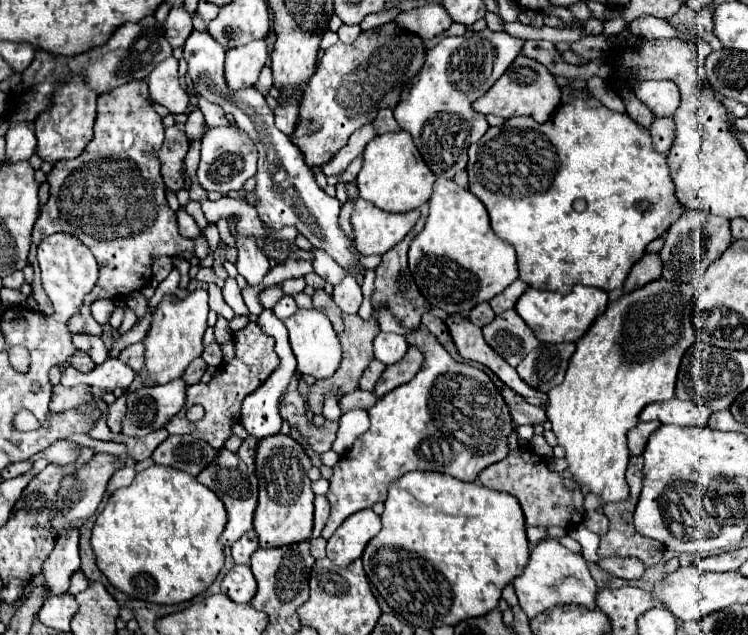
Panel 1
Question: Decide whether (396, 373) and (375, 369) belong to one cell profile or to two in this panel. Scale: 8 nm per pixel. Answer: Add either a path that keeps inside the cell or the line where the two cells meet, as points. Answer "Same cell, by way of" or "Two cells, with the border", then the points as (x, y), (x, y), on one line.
Two cells, with the border (372, 391), (373, 387), (376, 385), (376, 382), (379, 382), (380, 376), (382, 376), (382, 374), (384, 373), (386, 366)

